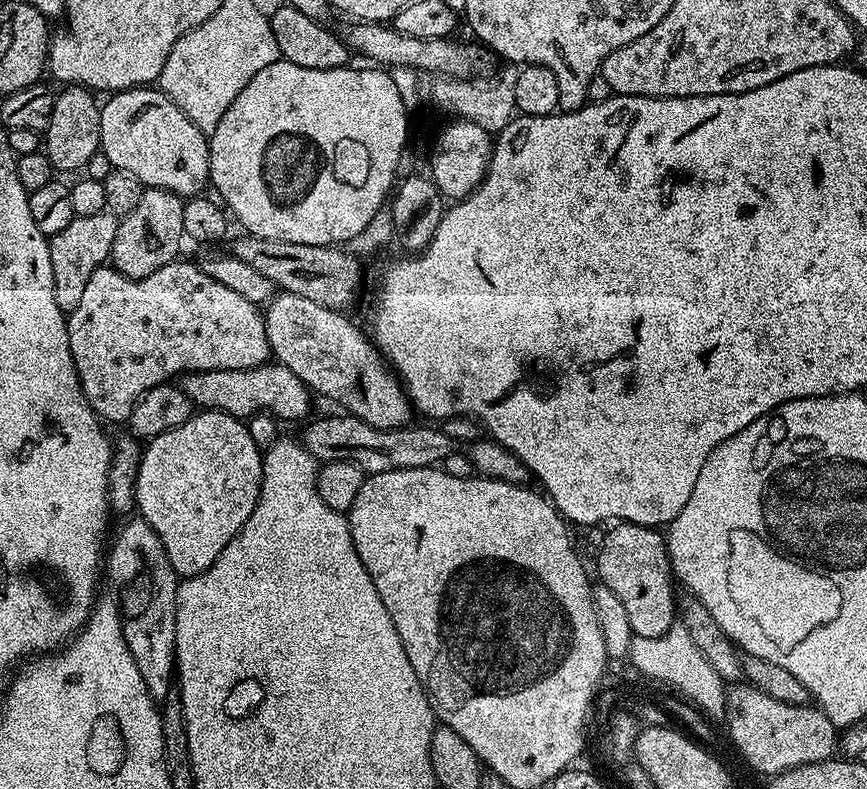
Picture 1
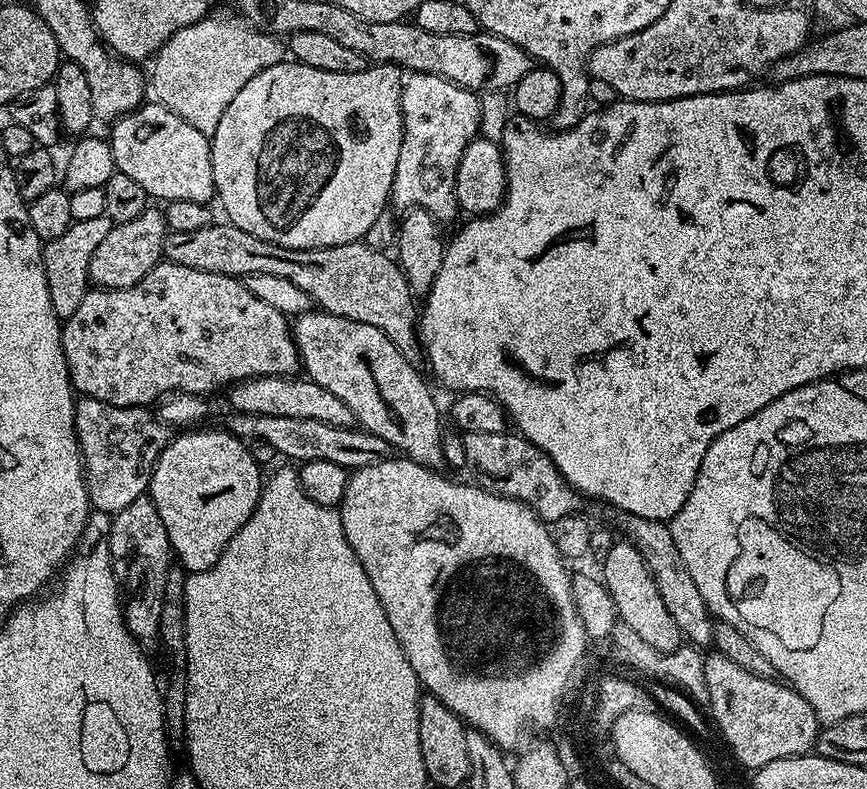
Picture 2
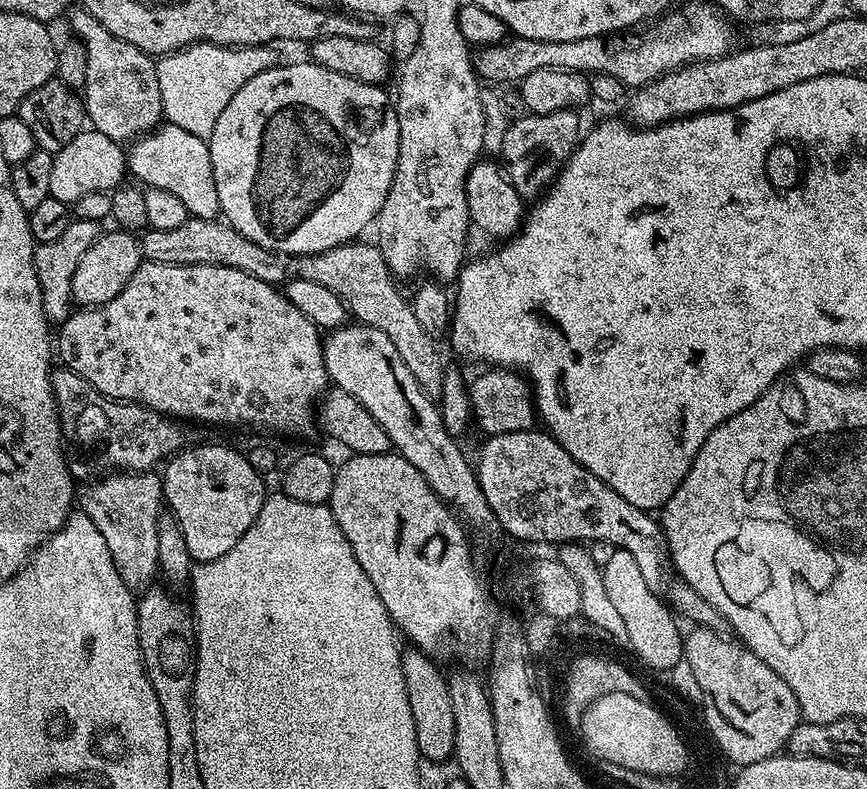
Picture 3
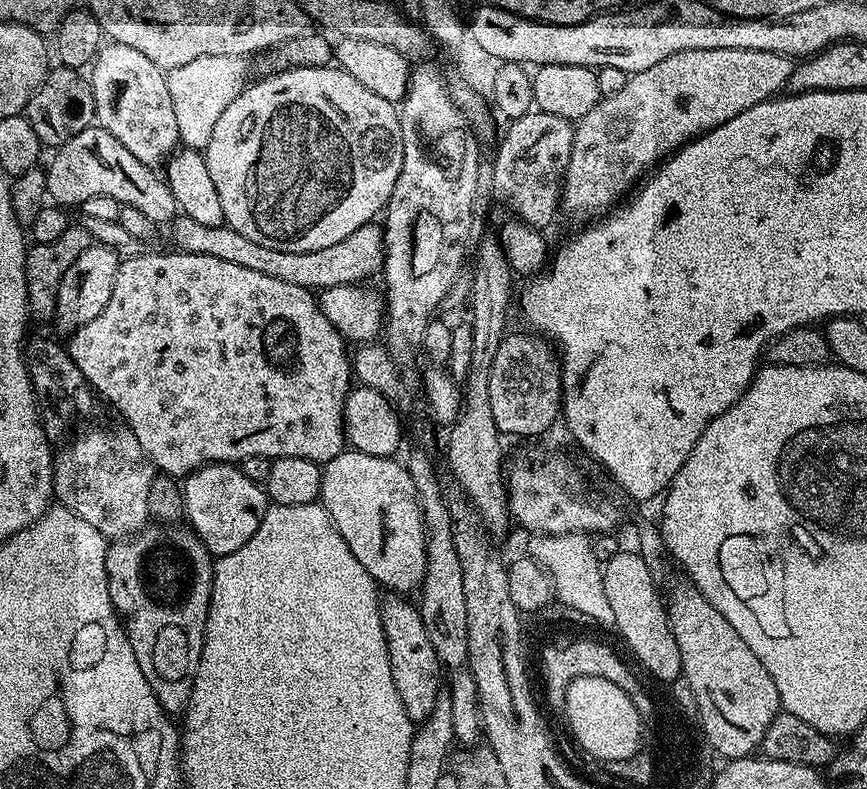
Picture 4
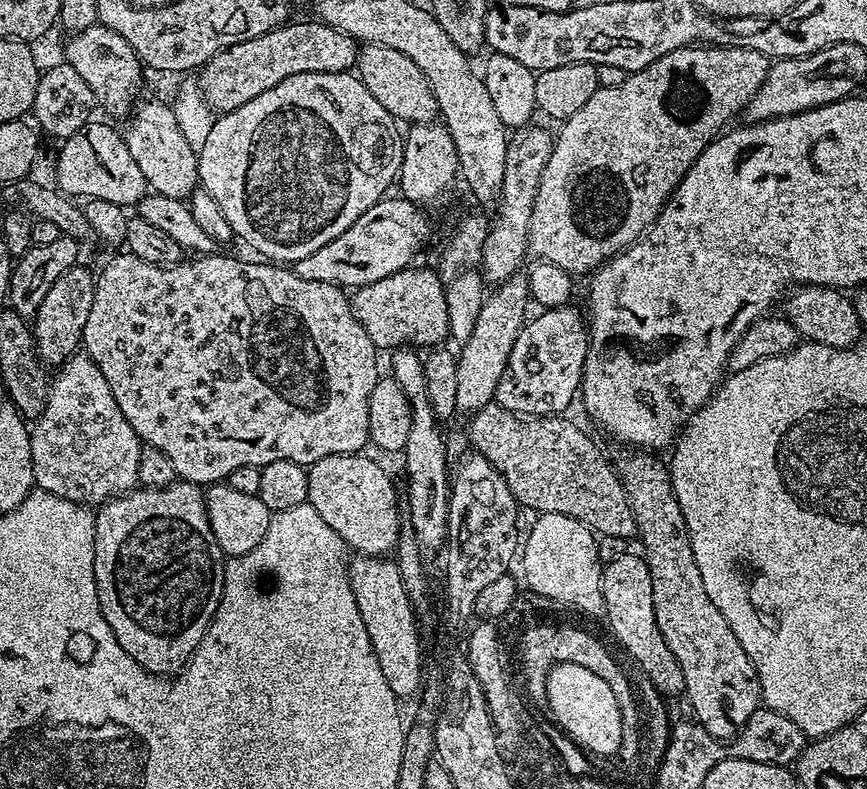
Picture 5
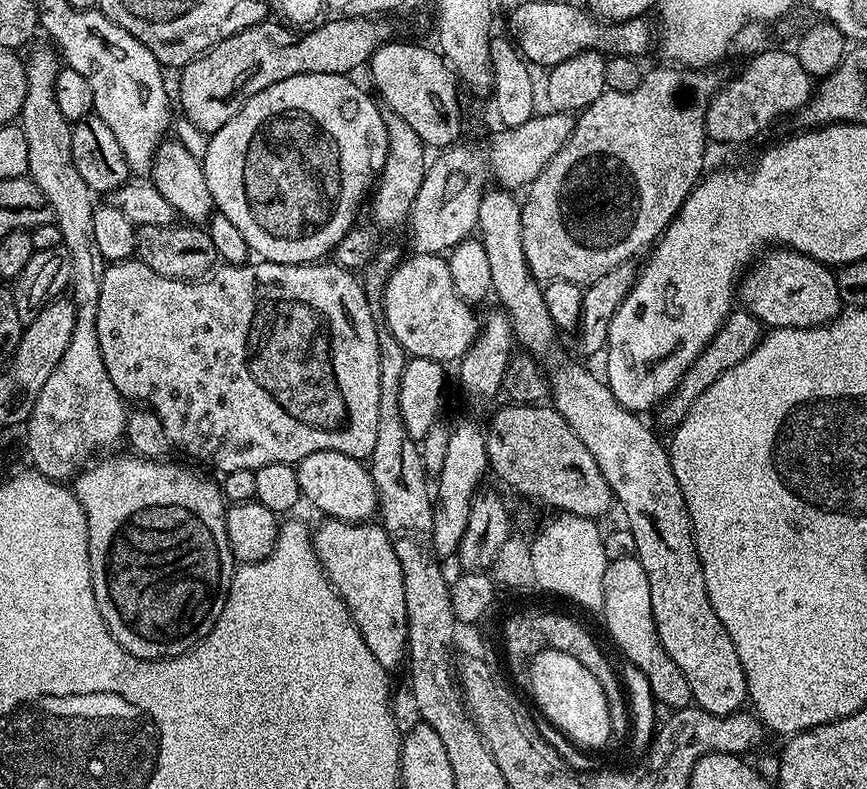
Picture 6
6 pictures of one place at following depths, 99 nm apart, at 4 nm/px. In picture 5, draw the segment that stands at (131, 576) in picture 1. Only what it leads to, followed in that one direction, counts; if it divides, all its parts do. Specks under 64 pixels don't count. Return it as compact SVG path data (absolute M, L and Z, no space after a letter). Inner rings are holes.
M71 356L55 369L50 380L46 406L31 425L30 431L30 454L35 487L39 491L58 494L58 498L66 498L75 504L99 506L137 487L142 441L138 434L134 434L134 426L126 422L126 414L118 410L118 402L114 402L114 393L110 391L102 370L98 370L89 356Z

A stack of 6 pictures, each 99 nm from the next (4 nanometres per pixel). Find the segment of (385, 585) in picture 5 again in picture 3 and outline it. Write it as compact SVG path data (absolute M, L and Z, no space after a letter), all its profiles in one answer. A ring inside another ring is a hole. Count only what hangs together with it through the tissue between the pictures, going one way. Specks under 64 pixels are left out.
M409 647L402 655L402 672L406 678L406 698L410 698L410 714L414 714L414 734L418 750L425 761L448 760L454 756L454 710L450 702L448 677L435 659L421 652L419 648Z

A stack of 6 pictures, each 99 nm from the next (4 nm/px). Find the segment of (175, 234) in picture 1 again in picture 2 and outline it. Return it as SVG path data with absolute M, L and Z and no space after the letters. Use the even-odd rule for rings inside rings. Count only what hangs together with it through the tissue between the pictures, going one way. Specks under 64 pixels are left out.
M149 206L145 208L138 218L134 218L125 224L113 224L110 234L102 238L98 250L94 250L94 258L90 258L89 281L97 289L129 288L150 270L161 263L164 254L164 238L168 235L168 225L164 223L164 213L159 207Z

